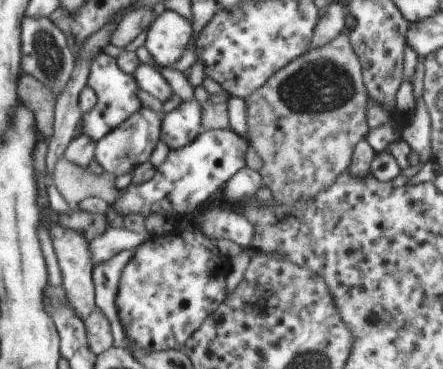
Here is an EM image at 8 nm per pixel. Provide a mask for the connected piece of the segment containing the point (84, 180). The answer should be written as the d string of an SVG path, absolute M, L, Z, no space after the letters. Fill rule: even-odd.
M66 156L60 158L56 164L52 183L74 210L79 208L82 200L92 196L102 198L111 205L115 205L122 198L115 176L107 172L98 176L92 169L78 166Z

